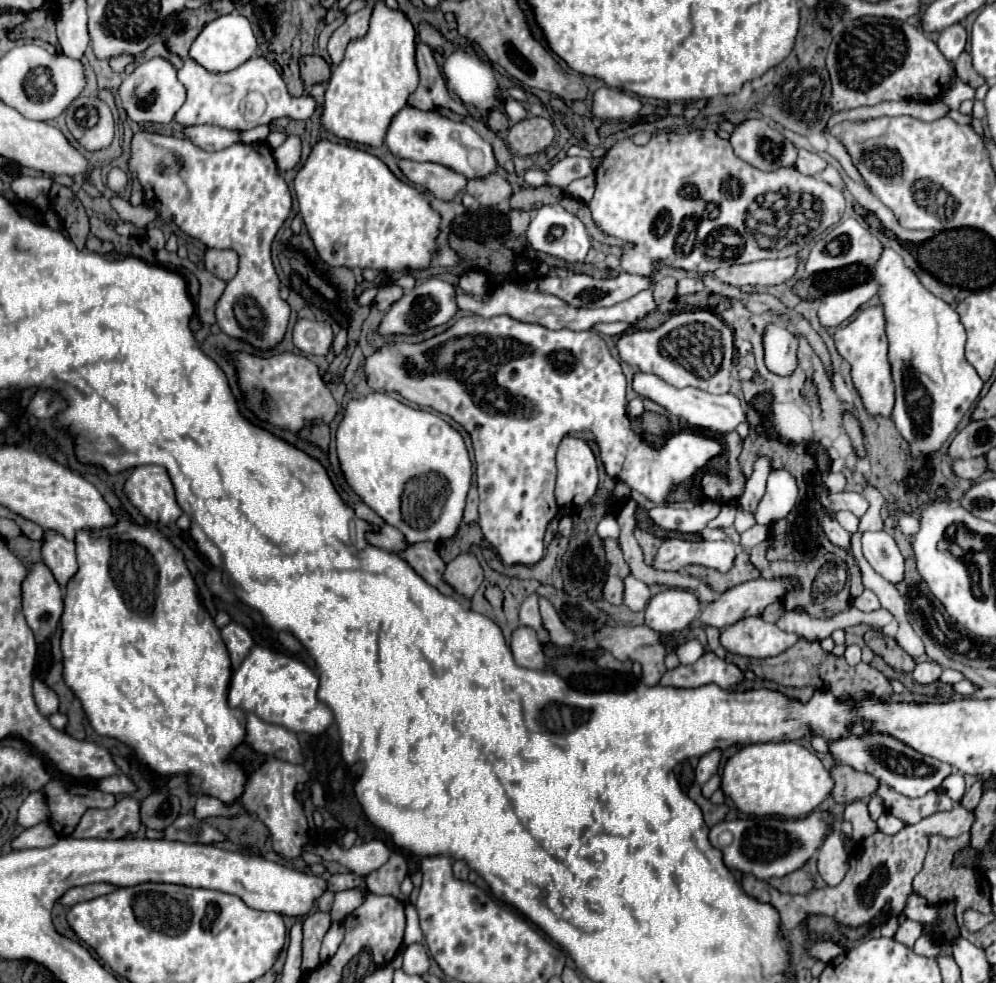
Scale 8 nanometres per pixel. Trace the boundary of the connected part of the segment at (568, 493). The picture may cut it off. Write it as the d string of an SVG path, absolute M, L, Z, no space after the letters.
M565 436L557 450L557 506L581 506L597 490L597 462L589 444L581 438Z

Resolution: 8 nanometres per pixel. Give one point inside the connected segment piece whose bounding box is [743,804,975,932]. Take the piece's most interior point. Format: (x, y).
(882, 868)

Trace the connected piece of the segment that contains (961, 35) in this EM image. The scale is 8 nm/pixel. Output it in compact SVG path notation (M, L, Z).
M953 24L949 28L945 28L941 34L939 34L939 40L937 40L937 46L939 46L939 52L947 58L947 60L957 60L957 56L965 50L965 42L967 42L967 32L961 24Z

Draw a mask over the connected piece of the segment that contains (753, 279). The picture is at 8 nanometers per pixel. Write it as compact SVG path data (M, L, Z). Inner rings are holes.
M789 256L781 260L759 260L729 268L719 268L713 272L719 280L731 286L777 286L789 282L797 272L799 256Z

